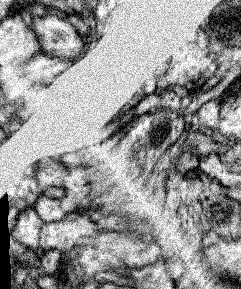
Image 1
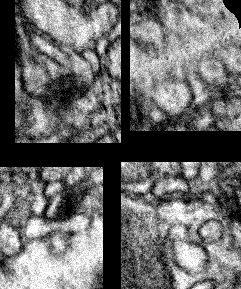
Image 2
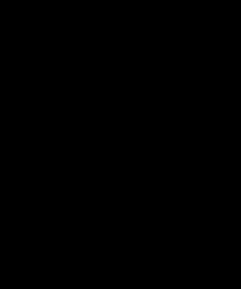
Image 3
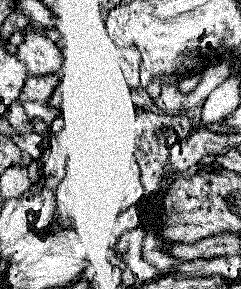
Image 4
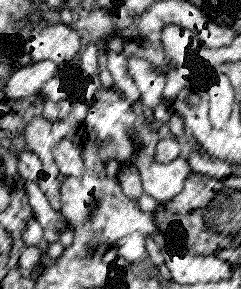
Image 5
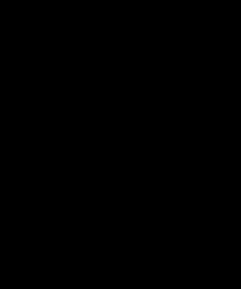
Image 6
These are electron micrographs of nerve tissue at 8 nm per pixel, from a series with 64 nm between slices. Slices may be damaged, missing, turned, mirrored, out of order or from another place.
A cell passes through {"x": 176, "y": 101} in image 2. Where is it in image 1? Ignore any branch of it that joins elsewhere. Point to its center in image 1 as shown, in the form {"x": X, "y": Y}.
{"x": 51, "y": 173}

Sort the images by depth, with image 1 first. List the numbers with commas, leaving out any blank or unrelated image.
1, 4, 5, 2

